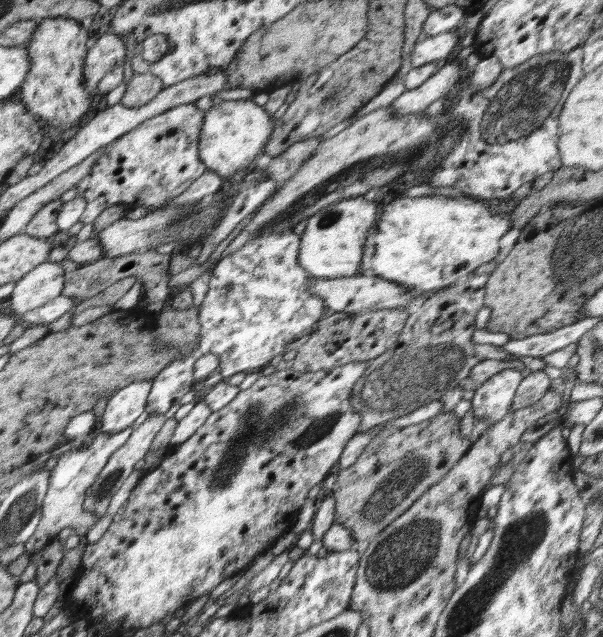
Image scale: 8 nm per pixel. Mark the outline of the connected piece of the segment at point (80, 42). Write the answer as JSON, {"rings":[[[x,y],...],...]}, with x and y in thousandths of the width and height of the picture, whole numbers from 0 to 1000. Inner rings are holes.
{"rings":[[[109,27],[70,30],[41,71],[50,82],[51,105],[33,140],[40,171],[71,193],[103,199],[103,206],[128,196],[151,163],[151,146],[143,146],[138,135],[139,88],[146,77],[143,64],[149,55],[133,38],[133,33]]]}

